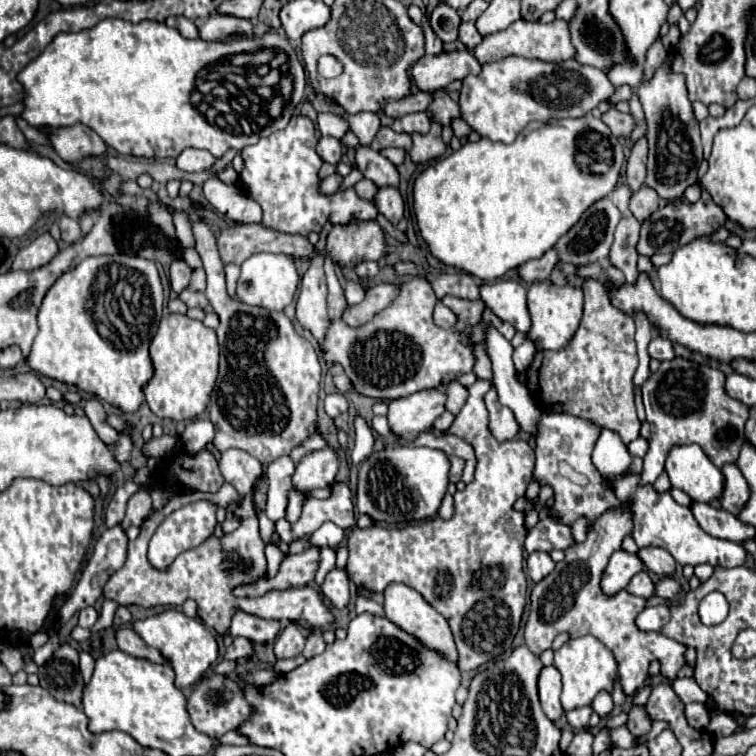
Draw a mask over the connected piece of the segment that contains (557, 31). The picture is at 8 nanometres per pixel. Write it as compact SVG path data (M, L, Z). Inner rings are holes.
M525 19L515 21L505 31L497 31L495 35L483 37L483 41L475 47L475 57L481 65L499 61L507 55L521 55L527 59L541 59L541 61L565 61L575 57L575 45L571 43L569 23L563 19L555 19L551 23L531 23Z

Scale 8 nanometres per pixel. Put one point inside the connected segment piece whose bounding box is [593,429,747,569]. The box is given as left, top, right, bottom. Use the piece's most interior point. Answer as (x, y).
(658, 519)

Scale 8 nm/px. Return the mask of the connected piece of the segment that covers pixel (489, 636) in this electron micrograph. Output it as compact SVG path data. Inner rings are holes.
M477 379L469 387L469 397L455 417L453 425L445 431L447 435L459 435L473 443L477 455L475 479L465 485L463 491L455 493L455 517L443 521L439 517L423 521L423 525L409 525L401 529L387 529L373 525L369 529L355 527L347 537L349 551L349 577L355 585L363 585L369 591L383 593L389 583L407 583L417 589L427 603L431 603L447 621L455 637L459 653L459 669L469 671L499 657L511 647L513 637L519 631L519 621L527 601L527 583L523 573L523 539L527 529L523 525L523 513L513 509L517 493L525 493L535 465L535 453L523 439L499 443L487 429L489 417L485 407L485 395L491 389L491 381Z

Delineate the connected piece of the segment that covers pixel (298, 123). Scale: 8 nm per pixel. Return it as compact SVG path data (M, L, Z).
M295 115L291 117L289 125L285 129L275 131L269 137L261 137L255 145L249 145L241 151L245 169L239 173L239 185L251 197L257 201L263 209L263 225L275 231L283 233L299 233L307 235L309 231L321 231L325 221L329 219L335 223L347 223L351 217L357 219L375 219L377 209L373 203L361 199L353 189L345 189L333 195L321 195L319 193L319 167L323 165L321 157L315 153L317 137L313 123L303 117Z

